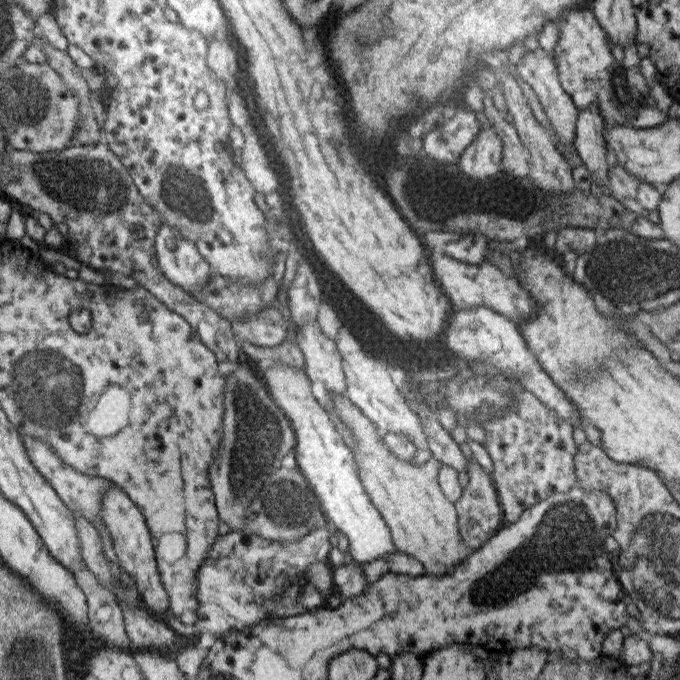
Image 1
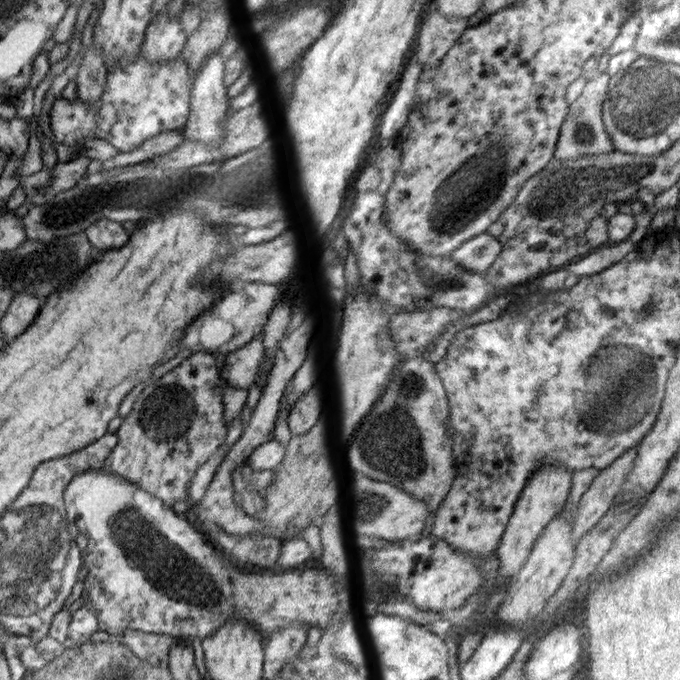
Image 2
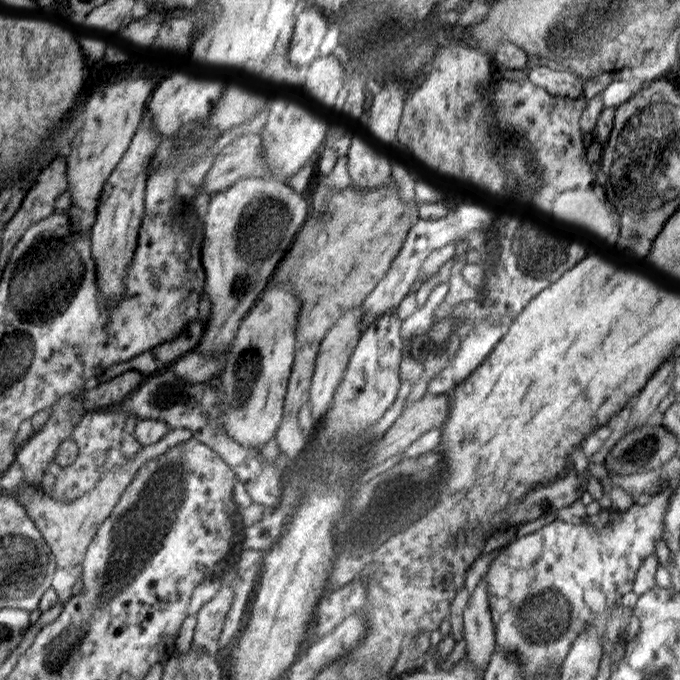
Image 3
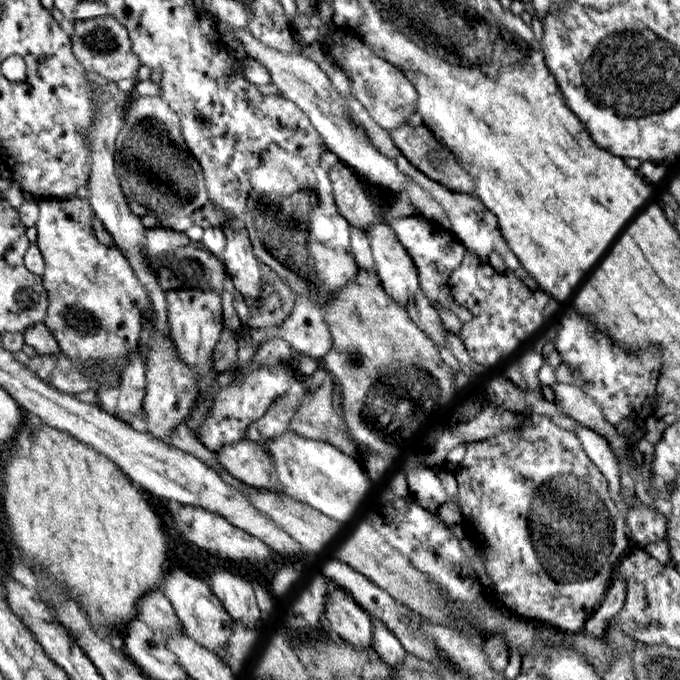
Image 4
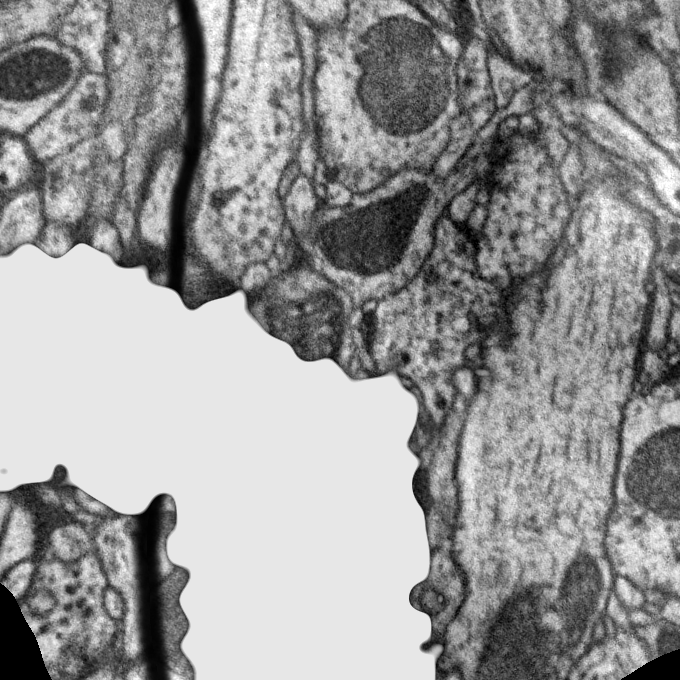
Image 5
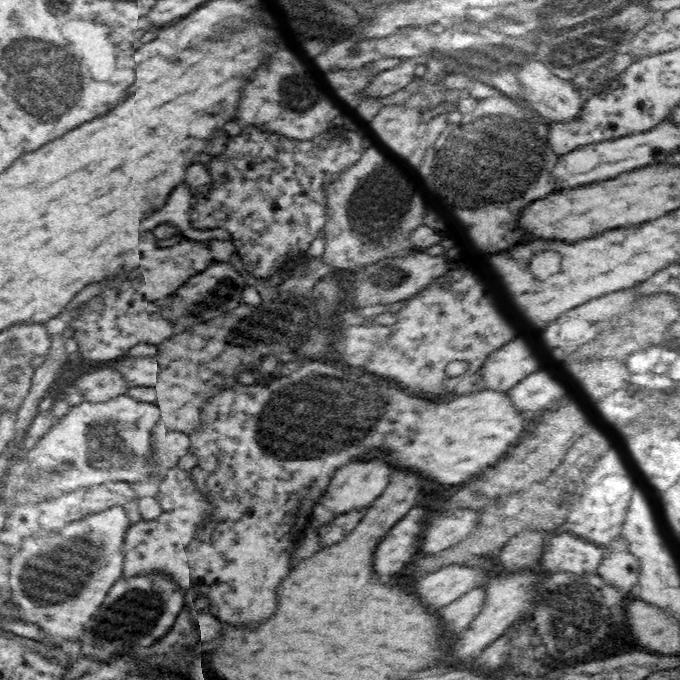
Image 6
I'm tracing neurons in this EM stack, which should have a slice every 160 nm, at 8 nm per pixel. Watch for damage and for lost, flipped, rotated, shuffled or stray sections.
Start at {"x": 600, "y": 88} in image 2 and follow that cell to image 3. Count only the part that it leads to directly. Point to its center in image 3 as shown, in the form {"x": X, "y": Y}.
{"x": 70, "y": 527}

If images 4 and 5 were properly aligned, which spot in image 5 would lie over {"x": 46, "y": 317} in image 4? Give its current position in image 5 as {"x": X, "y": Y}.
{"x": 85, "y": 545}

